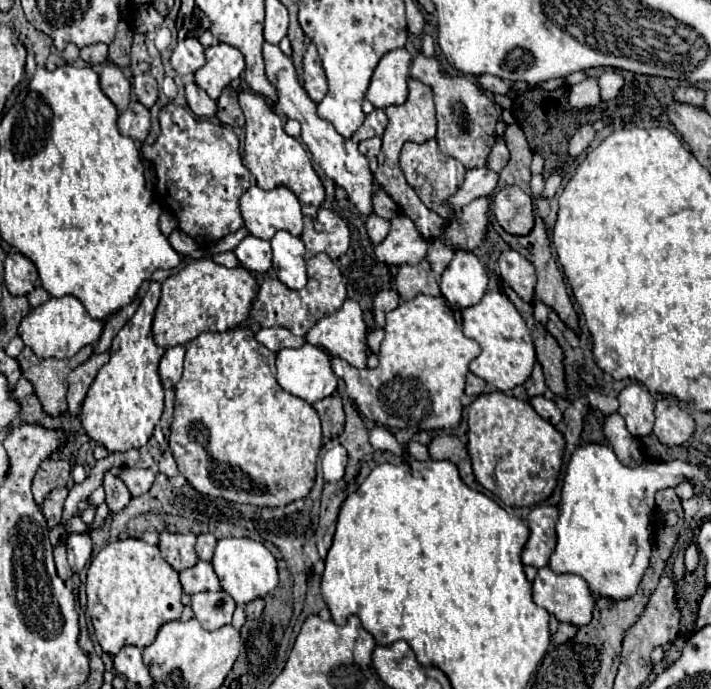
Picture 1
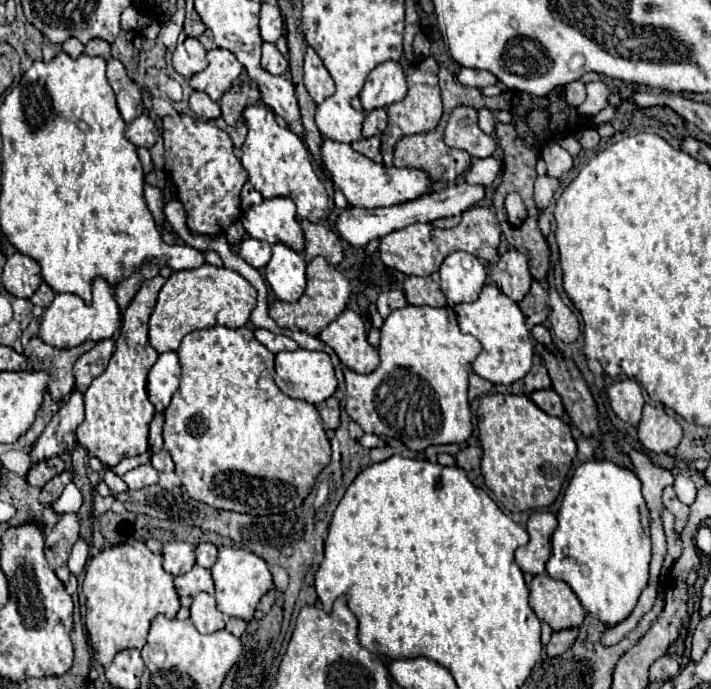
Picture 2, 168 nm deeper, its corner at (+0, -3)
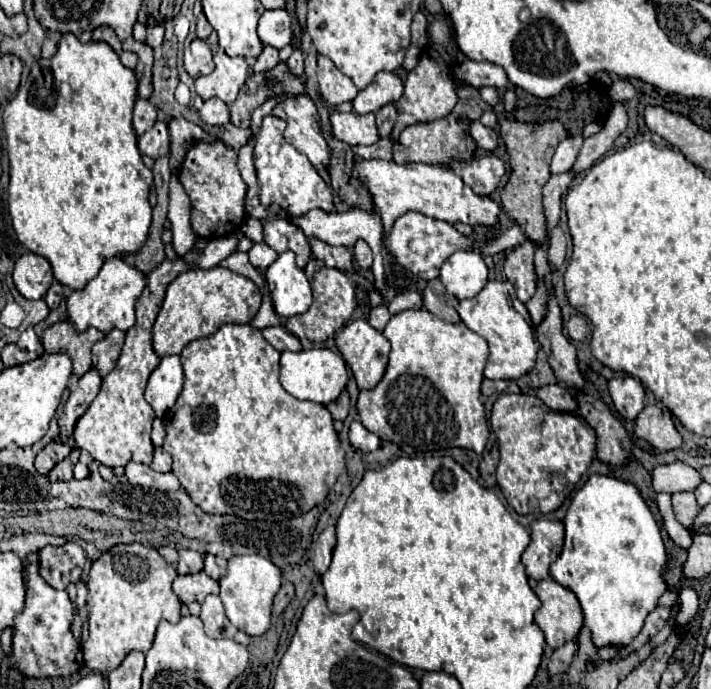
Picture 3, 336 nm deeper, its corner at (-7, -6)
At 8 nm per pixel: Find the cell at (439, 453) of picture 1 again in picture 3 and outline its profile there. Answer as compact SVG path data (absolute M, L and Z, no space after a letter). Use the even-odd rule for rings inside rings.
M493 447L486 456L482 459L482 464L480 464L480 476L484 480L484 484L488 488L496 486L496 467L499 461L499 450L497 447Z

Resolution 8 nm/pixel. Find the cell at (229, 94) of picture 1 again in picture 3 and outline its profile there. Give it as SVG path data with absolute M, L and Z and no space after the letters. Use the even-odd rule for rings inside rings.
M280 62L276 68L252 74L248 82L242 86L236 102L230 104L230 118L232 124L240 128L250 126L252 112L262 106L266 100L276 96L298 96L306 94L306 82L300 76L294 76L286 62Z

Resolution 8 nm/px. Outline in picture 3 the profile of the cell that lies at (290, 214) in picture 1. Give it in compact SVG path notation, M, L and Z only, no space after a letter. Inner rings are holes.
M270 214L264 222L264 242L278 254L292 250L296 254L296 266L300 268L304 268L312 256L308 238L284 214Z

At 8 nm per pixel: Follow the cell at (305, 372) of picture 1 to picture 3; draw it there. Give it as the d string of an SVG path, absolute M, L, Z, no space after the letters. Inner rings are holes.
M312 348L300 352L282 352L280 358L280 384L288 394L298 400L310 400L318 404L328 404L340 396L348 380L346 362L340 354L328 348Z

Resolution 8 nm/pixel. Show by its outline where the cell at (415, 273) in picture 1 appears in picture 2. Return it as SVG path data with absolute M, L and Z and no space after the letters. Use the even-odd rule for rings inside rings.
M407 277L403 283L405 299L409 305L429 305L429 307L445 307L447 299L439 289L439 281L429 277Z

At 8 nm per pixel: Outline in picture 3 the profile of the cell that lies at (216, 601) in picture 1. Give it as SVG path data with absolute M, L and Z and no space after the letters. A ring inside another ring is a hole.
M210 594L204 602L202 602L202 614L200 614L202 622L204 622L204 630L210 638L234 638L236 628L228 622L222 602L216 594Z

